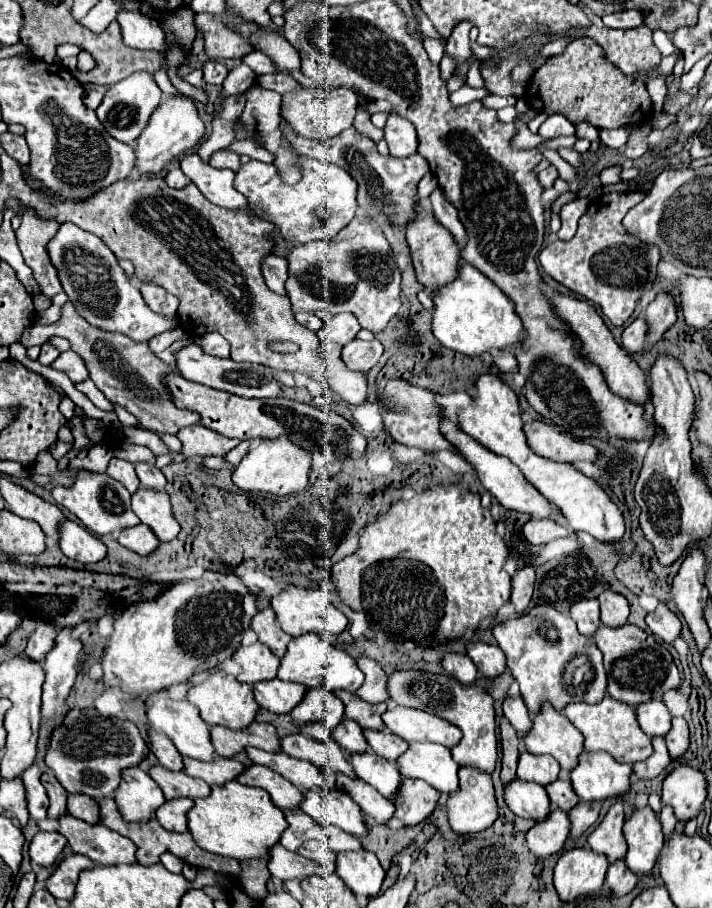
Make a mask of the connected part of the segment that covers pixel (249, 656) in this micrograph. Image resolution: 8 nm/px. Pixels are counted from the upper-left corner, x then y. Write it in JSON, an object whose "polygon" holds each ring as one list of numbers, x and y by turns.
{"polygon":[[256,641,252,645,240,645,240,649,236,649,232,659,242,669,236,675,236,679,242,683,248,683,248,685,266,681,266,679,274,679,276,669,280,665,280,659,260,641]]}

